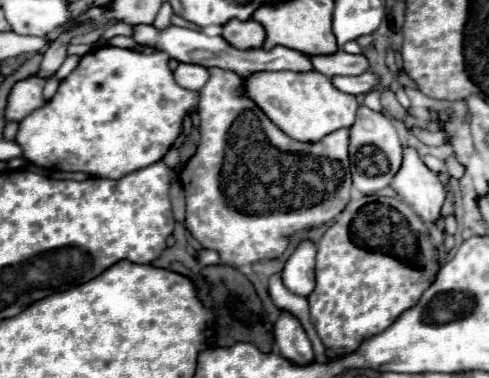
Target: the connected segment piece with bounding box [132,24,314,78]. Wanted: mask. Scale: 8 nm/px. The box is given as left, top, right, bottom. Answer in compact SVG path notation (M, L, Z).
M136 24L132 26L132 38L136 44L140 46L148 46L148 48L156 48L160 52L166 52L170 58L178 60L178 62L190 62L190 64L200 64L200 66L218 66L218 68L226 68L226 70L234 70L238 72L242 78L246 78L246 72L260 72L260 70L292 70L292 72L312 72L312 60L308 54L298 52L298 50L290 50L290 48L272 48L270 52L262 50L262 48L254 48L250 52L238 52L238 48L230 46L222 36L206 36L198 30L190 30L190 28L178 28L178 26L168 26L166 30L158 30L152 24Z

